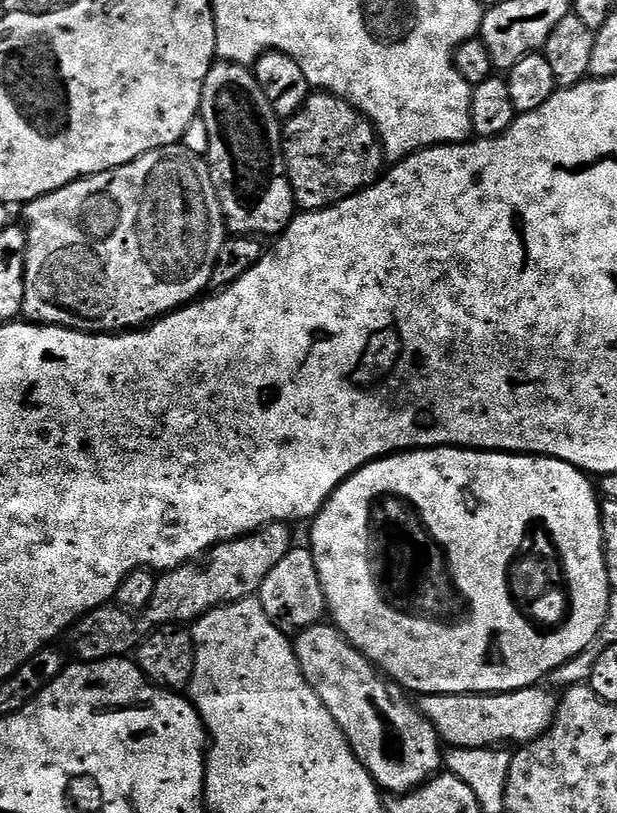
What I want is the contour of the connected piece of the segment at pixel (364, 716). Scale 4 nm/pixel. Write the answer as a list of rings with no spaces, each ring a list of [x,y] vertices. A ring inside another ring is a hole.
[[[328,622],[305,628],[304,631],[295,633],[294,647],[306,682],[312,687],[314,694],[322,698],[322,706],[326,706],[326,710],[334,714],[334,722],[338,722],[342,734],[346,734],[358,762],[362,762],[365,770],[372,775],[377,788],[388,794],[403,794],[417,788],[425,780],[432,779],[441,771],[442,741],[434,726],[430,726],[430,722],[415,703],[408,704],[409,697],[397,691],[384,673],[353,646],[339,628]]]

